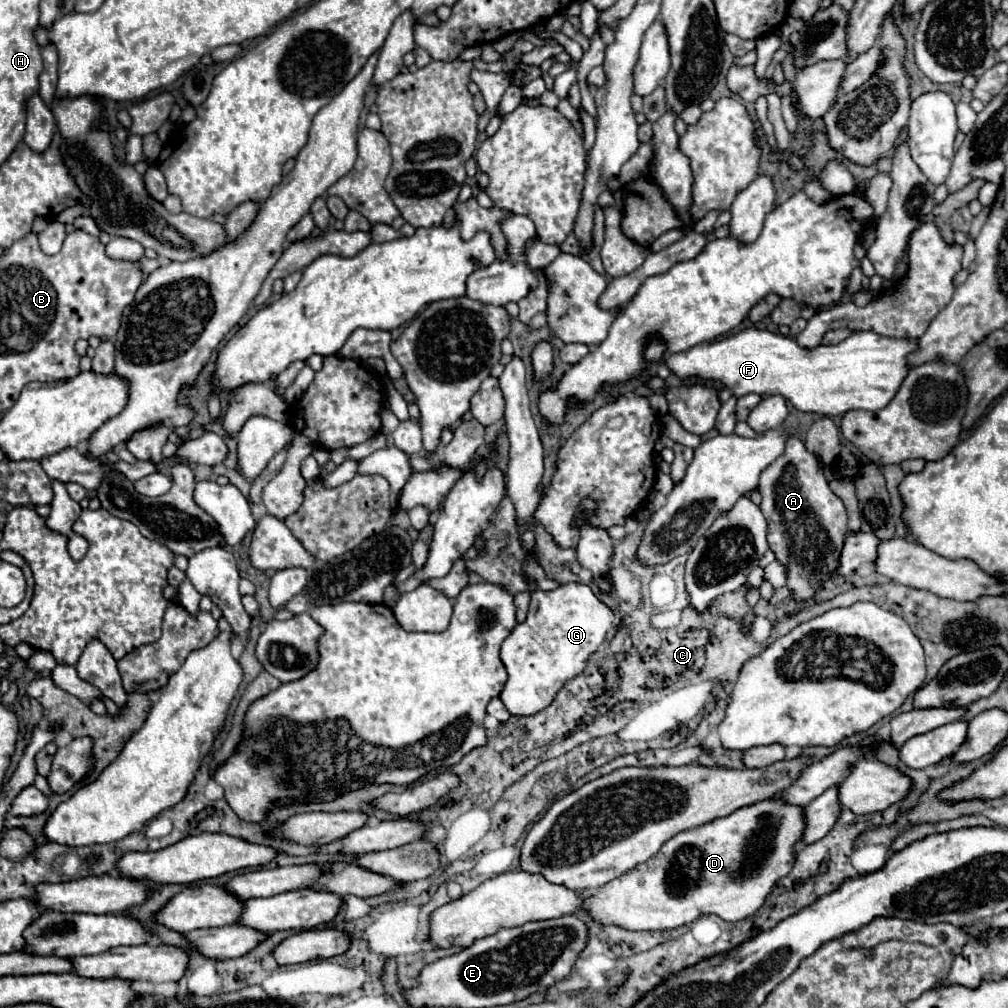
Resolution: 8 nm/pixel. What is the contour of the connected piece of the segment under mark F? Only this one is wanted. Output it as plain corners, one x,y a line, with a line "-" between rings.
745,329
733,337
727,337
723,341
703,343
689,351
675,353
667,357
667,367
677,373
681,379
685,377
701,377
705,381
721,381
723,385
731,387
735,397
743,397
747,393
759,393
759,395
783,395
791,405
799,411
807,413
819,413
819,415
843,415
851,409
867,409
877,411
885,407
893,395
897,393
901,381
907,375
907,363
905,357
909,351
917,347
915,341
909,339
889,339
883,335
877,335
873,331
859,331
847,337
843,343
837,345
819,345
819,347
799,347
793,337
785,337
771,331
761,329

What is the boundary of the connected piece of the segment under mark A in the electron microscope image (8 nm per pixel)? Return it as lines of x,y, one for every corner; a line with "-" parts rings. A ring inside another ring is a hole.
797,437
787,439
785,453
775,459
771,467
763,469
759,493
763,495
761,511
767,519
769,547
789,571
787,587
795,599
809,599
837,567
843,535
847,531
843,501
829,489
817,457
811,455

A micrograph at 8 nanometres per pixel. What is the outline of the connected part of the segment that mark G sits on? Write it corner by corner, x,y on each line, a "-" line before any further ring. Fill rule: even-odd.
565,583
553,591
533,589
527,619
517,623
501,645
501,661
509,679
499,697
507,711
511,715
535,715
549,707
559,689
585,671
591,653
619,627
615,611
589,585

